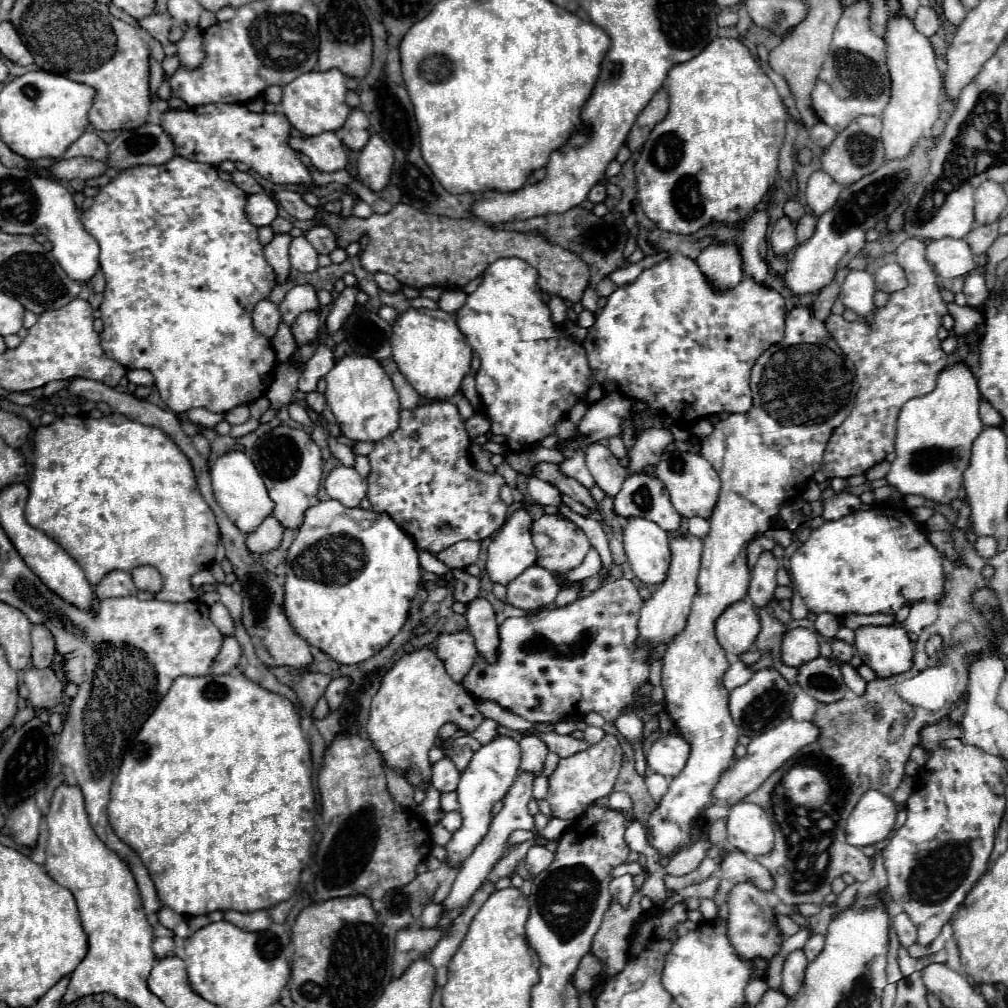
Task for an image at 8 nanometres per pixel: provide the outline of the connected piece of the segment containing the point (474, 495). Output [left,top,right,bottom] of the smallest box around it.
[367,401,507,553]

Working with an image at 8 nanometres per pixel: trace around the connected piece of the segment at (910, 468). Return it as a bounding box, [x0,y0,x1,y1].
[887,361,985,503]

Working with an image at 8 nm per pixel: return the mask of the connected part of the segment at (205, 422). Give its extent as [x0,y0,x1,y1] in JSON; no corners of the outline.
[187,409,225,429]

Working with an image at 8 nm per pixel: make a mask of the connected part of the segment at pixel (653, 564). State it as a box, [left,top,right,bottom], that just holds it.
[623,517,671,585]

